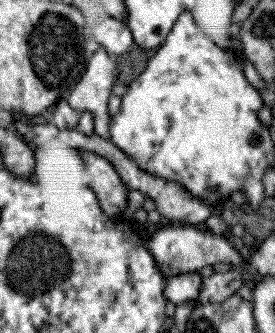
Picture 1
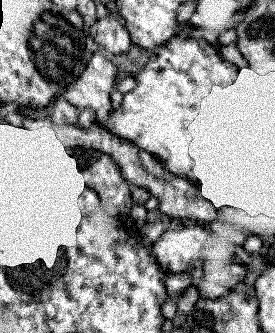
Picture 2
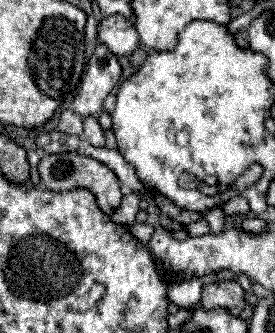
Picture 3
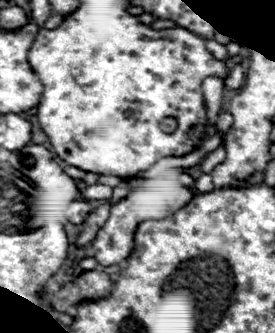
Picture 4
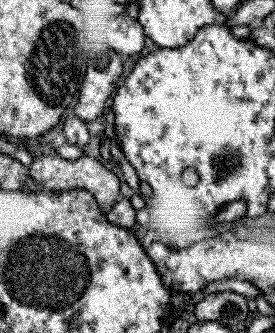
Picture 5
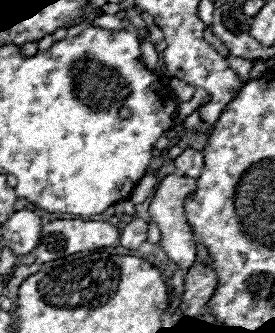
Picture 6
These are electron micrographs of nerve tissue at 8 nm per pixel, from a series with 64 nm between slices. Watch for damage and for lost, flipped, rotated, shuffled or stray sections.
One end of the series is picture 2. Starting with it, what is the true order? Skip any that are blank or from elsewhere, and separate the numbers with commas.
2, 1, 3, 4, 5, 6

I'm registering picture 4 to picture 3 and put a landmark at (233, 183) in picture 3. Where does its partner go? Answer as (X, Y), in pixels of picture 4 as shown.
(188, 84)

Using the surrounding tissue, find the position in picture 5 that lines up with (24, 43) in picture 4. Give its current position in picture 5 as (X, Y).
(209, 15)

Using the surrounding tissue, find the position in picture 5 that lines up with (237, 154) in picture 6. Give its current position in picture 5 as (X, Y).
(108, 262)

